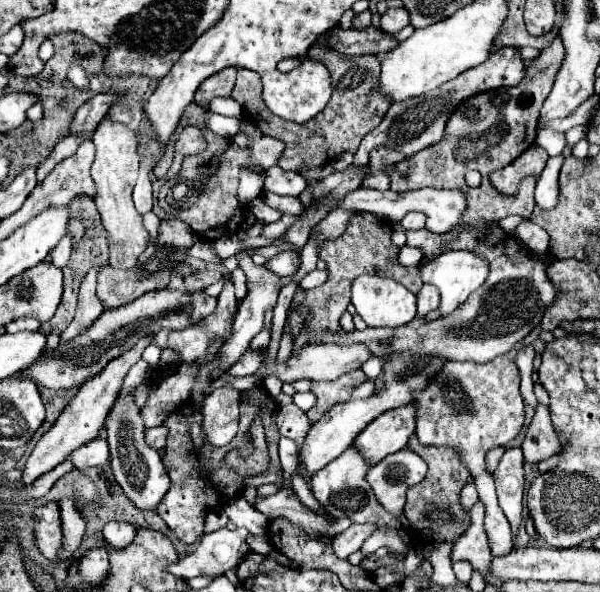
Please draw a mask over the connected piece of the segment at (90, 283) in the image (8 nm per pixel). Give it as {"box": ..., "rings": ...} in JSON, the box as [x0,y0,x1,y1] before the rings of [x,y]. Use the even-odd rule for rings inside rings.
{"box":[60,267,104,341],"rings":[[[92,267],[86,277],[80,283],[80,291],[78,291],[78,307],[76,307],[76,315],[72,319],[72,323],[66,327],[66,331],[62,333],[60,341],[68,341],[72,337],[76,337],[76,333],[84,331],[88,325],[92,325],[104,311],[102,301],[96,297],[96,281],[98,281],[98,273],[100,267]]]}

